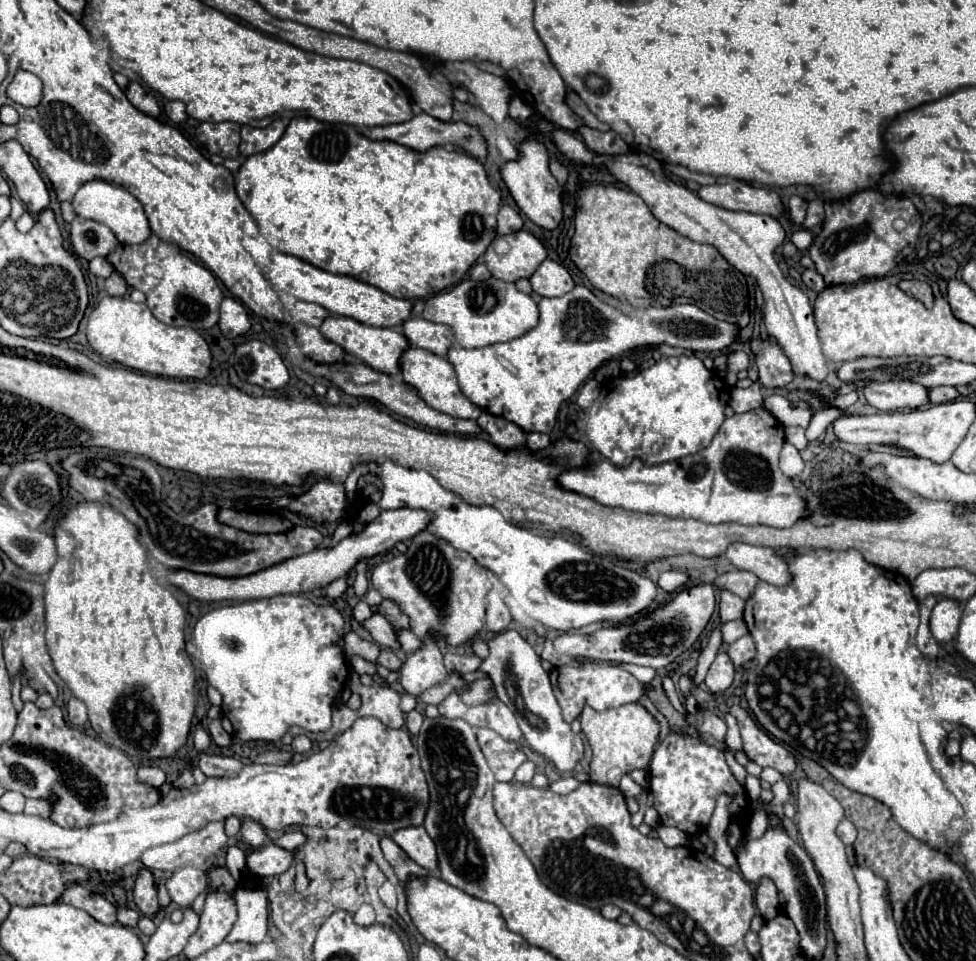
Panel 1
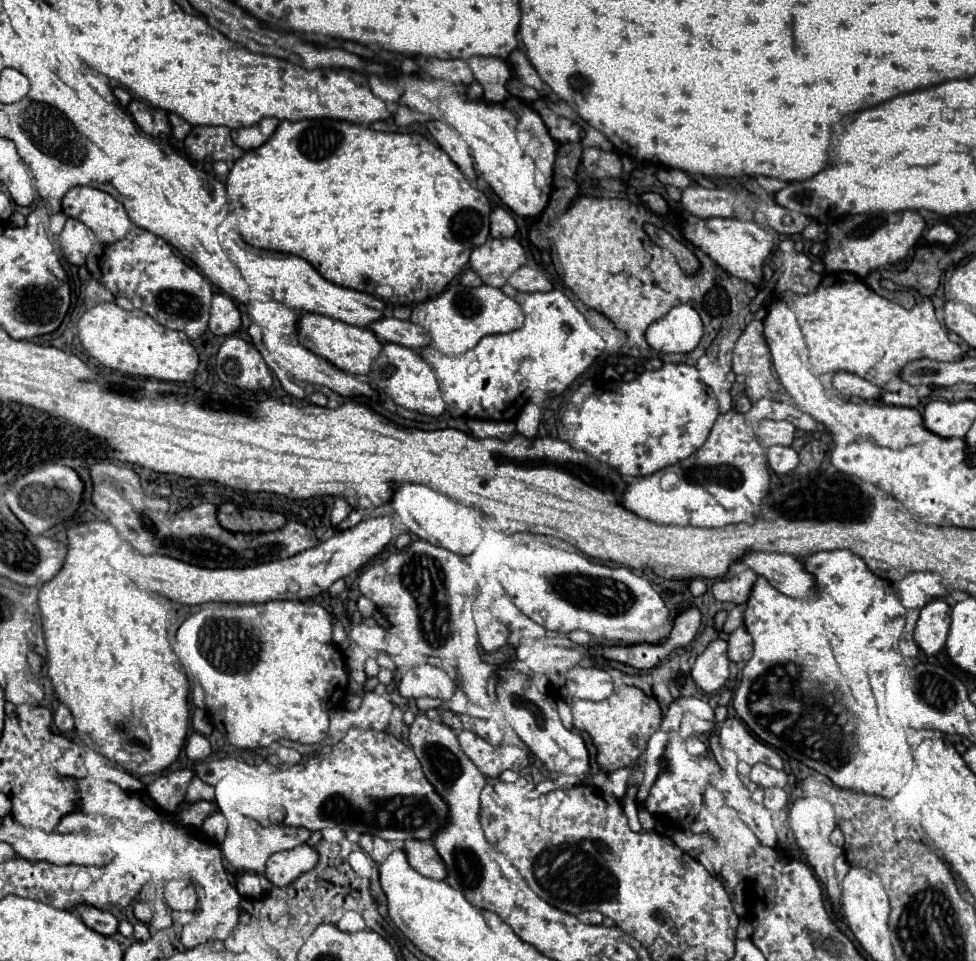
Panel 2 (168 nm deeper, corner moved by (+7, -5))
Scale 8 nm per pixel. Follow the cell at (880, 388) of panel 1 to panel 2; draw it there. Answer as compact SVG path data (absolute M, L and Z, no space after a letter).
M837 372L833 376L833 386L839 390L839 394L843 394L847 398L857 396L863 400L877 400L879 394L883 392L879 386L875 386L859 376L853 376L849 372Z

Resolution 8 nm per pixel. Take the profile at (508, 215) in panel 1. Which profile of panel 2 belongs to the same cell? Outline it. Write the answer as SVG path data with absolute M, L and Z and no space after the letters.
M495 207L491 212L491 236L493 238L514 237L518 226L511 212L503 207Z

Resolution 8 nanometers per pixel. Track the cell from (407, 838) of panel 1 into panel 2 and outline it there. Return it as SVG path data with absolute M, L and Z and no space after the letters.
M405 840L401 850L407 854L409 864L419 874L423 874L427 878L433 878L433 880L443 880L445 878L445 864L439 858L431 840Z

